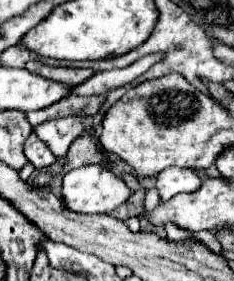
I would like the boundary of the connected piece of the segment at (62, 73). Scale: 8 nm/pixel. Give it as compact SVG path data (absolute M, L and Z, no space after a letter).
M30 60L26 64L26 70L32 74L38 74L38 76L44 76L48 80L60 82L60 84L68 84L68 86L78 86L94 74L92 68L86 68L86 70L84 68L52 68L52 66L44 66L36 60Z

